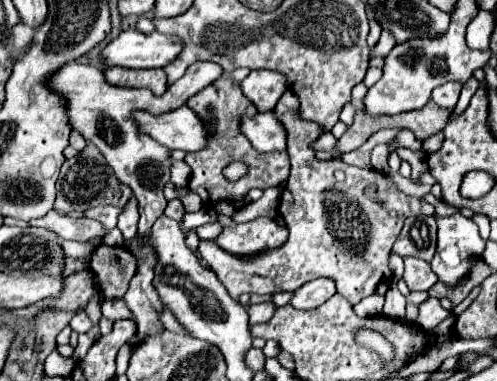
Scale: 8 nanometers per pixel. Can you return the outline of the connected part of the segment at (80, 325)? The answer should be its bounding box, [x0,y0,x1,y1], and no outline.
[70,312,92,332]

